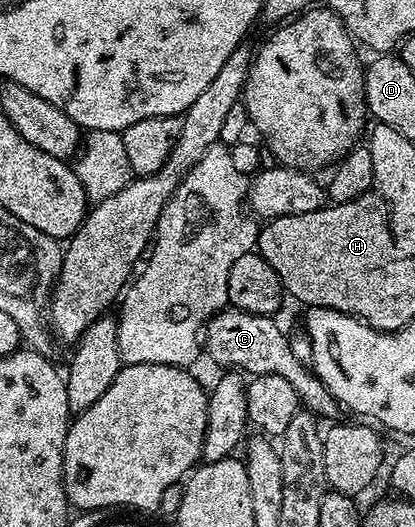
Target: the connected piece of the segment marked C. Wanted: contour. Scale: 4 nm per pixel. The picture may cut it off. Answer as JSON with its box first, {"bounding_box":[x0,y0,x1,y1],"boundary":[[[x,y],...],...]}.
{"bounding_box":[204,309,340,421],"boundary":[[[233,309],[217,311],[204,325],[205,354],[207,351],[211,361],[219,363],[222,369],[233,369],[250,377],[256,375],[284,377],[292,384],[292,389],[296,389],[299,404],[305,410],[323,420],[330,419],[326,421],[337,420],[340,404],[334,400],[332,393],[328,393],[328,389],[307,364],[292,357],[287,332],[285,330],[282,332],[274,322],[275,320],[269,315],[253,315],[247,311]]]}

